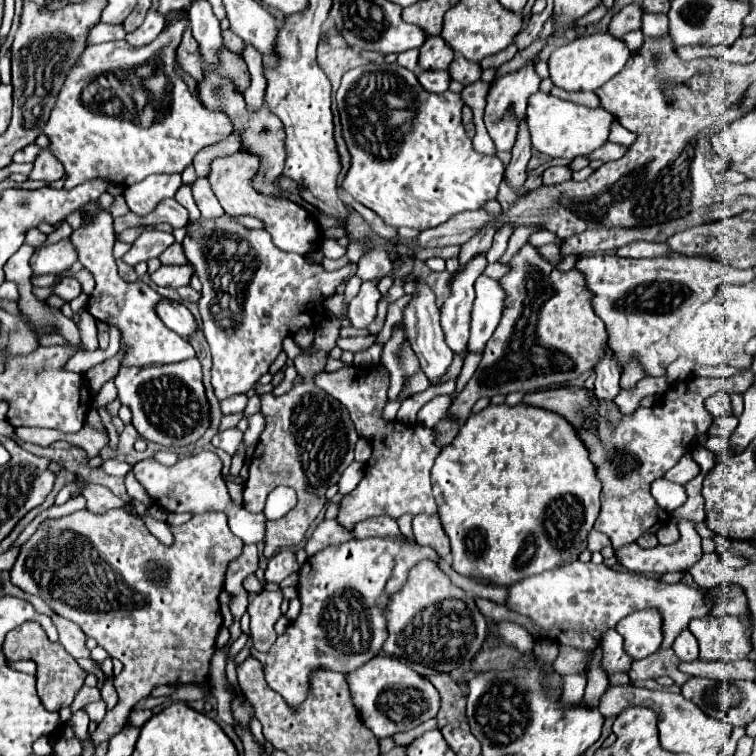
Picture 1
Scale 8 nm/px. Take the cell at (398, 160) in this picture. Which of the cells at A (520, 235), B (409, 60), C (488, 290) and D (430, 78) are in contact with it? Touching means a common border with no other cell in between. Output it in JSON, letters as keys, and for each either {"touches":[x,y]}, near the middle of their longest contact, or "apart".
{"A":"apart","B":{"touches":[405,67]},"C":"apart","D":{"touches":[426,89]}}

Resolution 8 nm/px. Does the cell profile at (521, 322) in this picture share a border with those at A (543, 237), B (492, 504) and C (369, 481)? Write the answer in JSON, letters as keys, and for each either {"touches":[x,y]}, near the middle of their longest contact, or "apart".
{"A":{"touches":[532,245]},"B":{"touches":[457,433]},"C":{"touches":[433,440]}}

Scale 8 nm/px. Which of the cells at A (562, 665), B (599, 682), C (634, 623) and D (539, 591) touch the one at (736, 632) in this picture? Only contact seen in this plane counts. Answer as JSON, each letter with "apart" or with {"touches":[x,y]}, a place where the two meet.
{"A":"apart","B":"apart","C":"apart","D":{"touches":[697,617]}}

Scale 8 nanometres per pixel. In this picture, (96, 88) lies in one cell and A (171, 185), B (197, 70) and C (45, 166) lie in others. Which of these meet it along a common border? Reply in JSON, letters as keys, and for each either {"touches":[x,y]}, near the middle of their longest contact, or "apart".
{"A":{"touches":[153,174]},"B":{"touches":[180,41]},"C":{"touches":[57,159]}}

